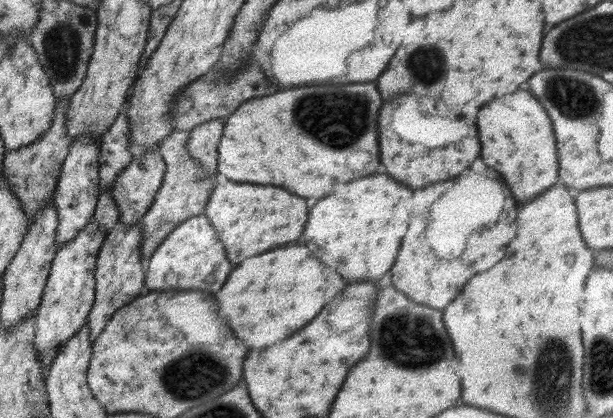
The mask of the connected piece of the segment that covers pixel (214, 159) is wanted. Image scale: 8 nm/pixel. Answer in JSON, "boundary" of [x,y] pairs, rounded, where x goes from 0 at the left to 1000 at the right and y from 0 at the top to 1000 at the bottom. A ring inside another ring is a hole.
{"boundary":[[[374,280],[334,292],[310,316],[308,359],[328,388],[328,397],[344,416],[351,416],[351,407],[356,407],[357,347],[367,313],[370,282]]]}

